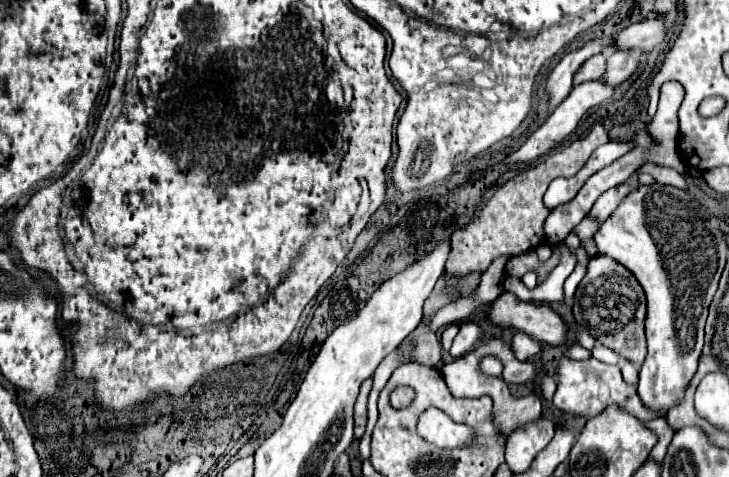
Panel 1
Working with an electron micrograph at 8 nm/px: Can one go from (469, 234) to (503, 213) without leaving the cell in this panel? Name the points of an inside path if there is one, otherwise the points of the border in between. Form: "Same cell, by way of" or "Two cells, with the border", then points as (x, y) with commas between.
Same cell, by way of (499, 219)

